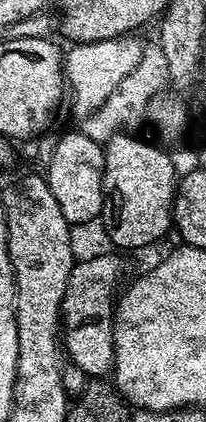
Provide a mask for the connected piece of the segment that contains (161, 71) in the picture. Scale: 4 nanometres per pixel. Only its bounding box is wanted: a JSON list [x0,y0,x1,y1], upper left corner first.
[77,42,169,144]

